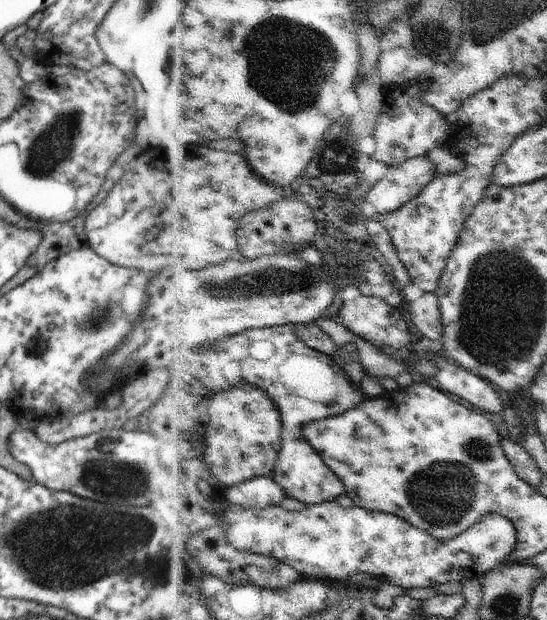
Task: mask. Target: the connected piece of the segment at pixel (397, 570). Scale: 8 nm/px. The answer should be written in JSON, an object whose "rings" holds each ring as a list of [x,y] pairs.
{"rings":[[[337,501],[308,505],[305,510],[299,511],[287,510],[282,505],[247,509],[229,502],[227,512],[221,513],[218,518],[230,526],[229,538],[237,548],[278,558],[309,577],[345,581],[352,580],[352,576],[359,572],[367,572],[383,583],[389,581],[407,588],[439,588],[453,581],[463,583],[469,579],[479,579],[505,562],[518,546],[520,537],[514,520],[499,513],[484,516],[473,528],[453,540],[440,541],[403,517],[362,507],[348,509],[341,507]]]}

